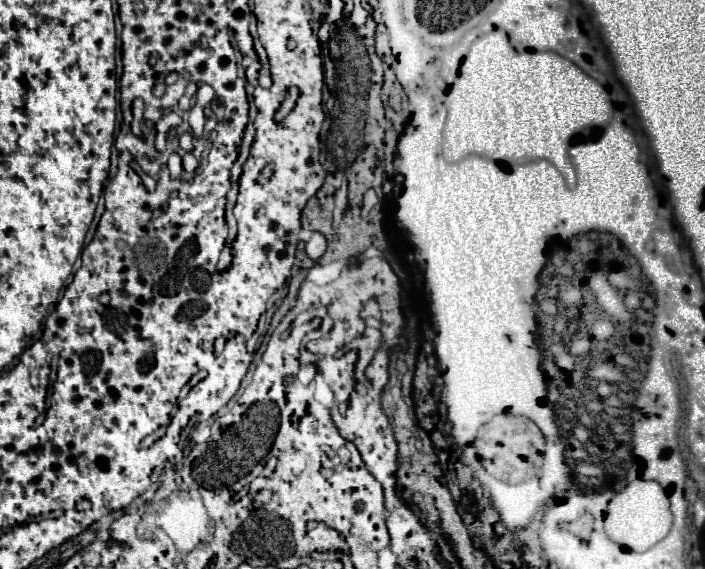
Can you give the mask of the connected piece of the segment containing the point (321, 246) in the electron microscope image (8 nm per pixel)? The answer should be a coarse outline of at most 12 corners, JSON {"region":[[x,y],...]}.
{"region":[[313,232],[305,244],[311,260],[319,260],[327,250],[327,240],[321,232]]}

